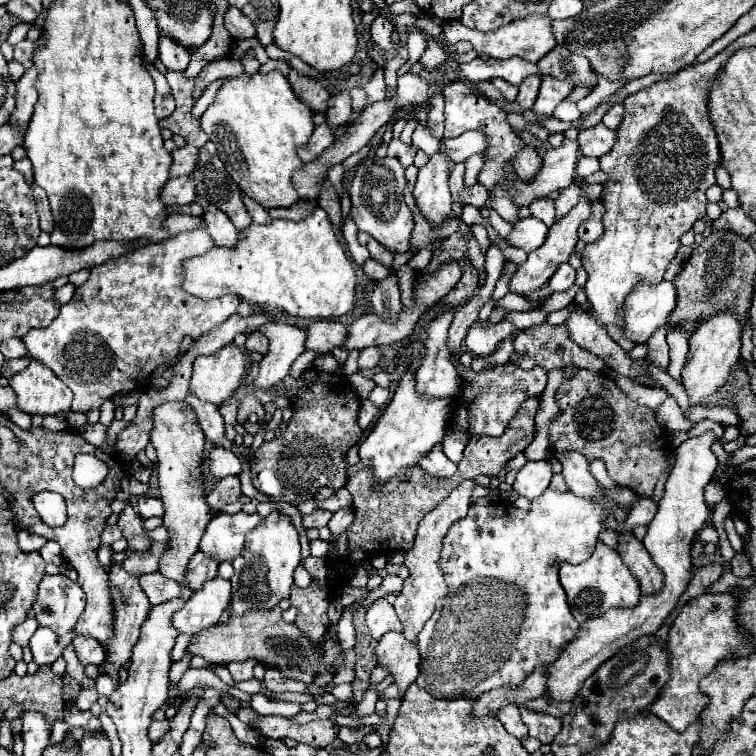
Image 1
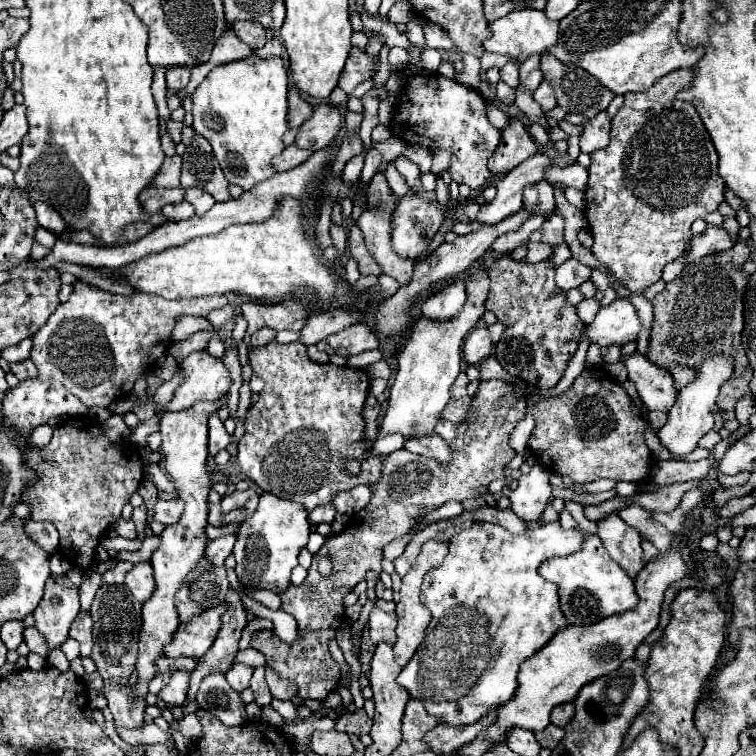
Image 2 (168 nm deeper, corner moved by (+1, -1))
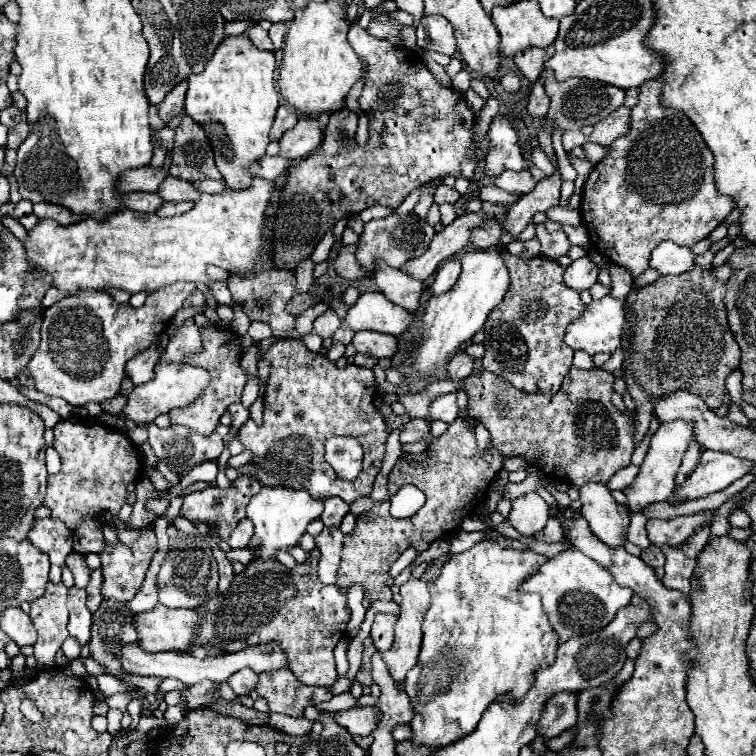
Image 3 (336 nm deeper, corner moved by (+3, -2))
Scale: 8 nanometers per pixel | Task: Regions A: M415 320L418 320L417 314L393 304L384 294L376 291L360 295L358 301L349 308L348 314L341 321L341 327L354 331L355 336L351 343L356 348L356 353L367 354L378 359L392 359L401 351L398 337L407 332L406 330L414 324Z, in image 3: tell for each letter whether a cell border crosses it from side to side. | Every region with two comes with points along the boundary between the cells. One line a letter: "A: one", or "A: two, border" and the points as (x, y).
A: two, border (355, 333), (359, 330), (372, 329), (390, 333), (397, 337)

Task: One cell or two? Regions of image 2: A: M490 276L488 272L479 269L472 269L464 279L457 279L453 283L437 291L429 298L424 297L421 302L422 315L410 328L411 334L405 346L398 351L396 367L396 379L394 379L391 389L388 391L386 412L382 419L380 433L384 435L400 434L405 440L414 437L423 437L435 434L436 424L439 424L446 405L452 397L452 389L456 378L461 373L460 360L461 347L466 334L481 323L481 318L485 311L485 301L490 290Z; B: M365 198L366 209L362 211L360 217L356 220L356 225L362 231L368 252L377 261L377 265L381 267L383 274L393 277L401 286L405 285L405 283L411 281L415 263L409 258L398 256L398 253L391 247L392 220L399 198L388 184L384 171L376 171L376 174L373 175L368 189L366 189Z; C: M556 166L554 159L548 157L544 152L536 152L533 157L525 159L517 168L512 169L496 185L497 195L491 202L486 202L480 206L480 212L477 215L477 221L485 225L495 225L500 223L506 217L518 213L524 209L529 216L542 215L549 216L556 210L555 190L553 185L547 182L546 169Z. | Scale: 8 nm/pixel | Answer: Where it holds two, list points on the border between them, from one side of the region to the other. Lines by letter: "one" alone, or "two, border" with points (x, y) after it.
A: two, border (465, 281), (465, 301), (456, 316), (441, 321), (421, 316)
B: one
C: two, border (546, 181), (533, 182), (523, 189), (523, 208)

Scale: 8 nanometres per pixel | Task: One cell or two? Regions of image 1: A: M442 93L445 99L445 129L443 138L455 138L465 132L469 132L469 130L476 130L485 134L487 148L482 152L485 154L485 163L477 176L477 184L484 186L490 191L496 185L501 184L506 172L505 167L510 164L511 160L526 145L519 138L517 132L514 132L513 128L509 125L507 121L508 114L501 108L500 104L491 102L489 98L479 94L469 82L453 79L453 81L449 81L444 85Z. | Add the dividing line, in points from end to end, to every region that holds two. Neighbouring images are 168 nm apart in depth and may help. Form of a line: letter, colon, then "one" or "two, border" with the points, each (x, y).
A: one

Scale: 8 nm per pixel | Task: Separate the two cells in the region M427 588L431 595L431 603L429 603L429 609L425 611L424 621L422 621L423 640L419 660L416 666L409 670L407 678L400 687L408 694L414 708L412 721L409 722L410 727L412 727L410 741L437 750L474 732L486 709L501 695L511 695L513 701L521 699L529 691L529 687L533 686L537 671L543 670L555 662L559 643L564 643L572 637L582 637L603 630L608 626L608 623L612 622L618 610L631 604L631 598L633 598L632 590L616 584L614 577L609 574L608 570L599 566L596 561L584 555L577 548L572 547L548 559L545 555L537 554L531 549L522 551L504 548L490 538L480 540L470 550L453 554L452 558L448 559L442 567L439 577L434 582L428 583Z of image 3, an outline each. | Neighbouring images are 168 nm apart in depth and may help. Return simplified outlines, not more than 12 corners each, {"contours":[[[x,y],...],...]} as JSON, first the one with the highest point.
{"contours":[[[490,538],[453,554],[400,685],[410,741],[476,730],[559,639],[520,585],[548,561]],[[573,547],[520,591],[559,643],[603,630],[632,590]]]}

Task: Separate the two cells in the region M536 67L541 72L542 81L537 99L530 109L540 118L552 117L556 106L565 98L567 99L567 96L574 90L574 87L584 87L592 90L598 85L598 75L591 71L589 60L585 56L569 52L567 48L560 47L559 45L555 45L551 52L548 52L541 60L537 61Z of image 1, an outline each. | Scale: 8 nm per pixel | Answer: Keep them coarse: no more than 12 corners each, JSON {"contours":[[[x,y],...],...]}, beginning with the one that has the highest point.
{"contours":[[[555,45],[536,62],[541,75],[594,89],[589,60]],[[542,75],[530,109],[540,118],[552,117],[556,106],[574,87],[568,79]]]}

